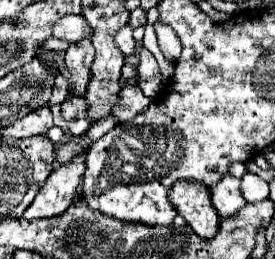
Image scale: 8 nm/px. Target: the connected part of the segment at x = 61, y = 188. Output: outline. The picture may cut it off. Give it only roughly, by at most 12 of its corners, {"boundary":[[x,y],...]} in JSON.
{"boundary":[[85,157],[55,167],[21,219],[65,213],[79,191]]}

